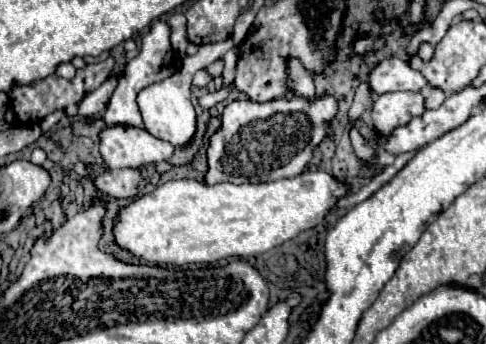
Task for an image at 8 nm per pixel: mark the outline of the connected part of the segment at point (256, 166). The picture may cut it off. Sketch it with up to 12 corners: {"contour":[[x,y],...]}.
{"contour":[[337,100],[229,102],[203,184],[299,176]]}

